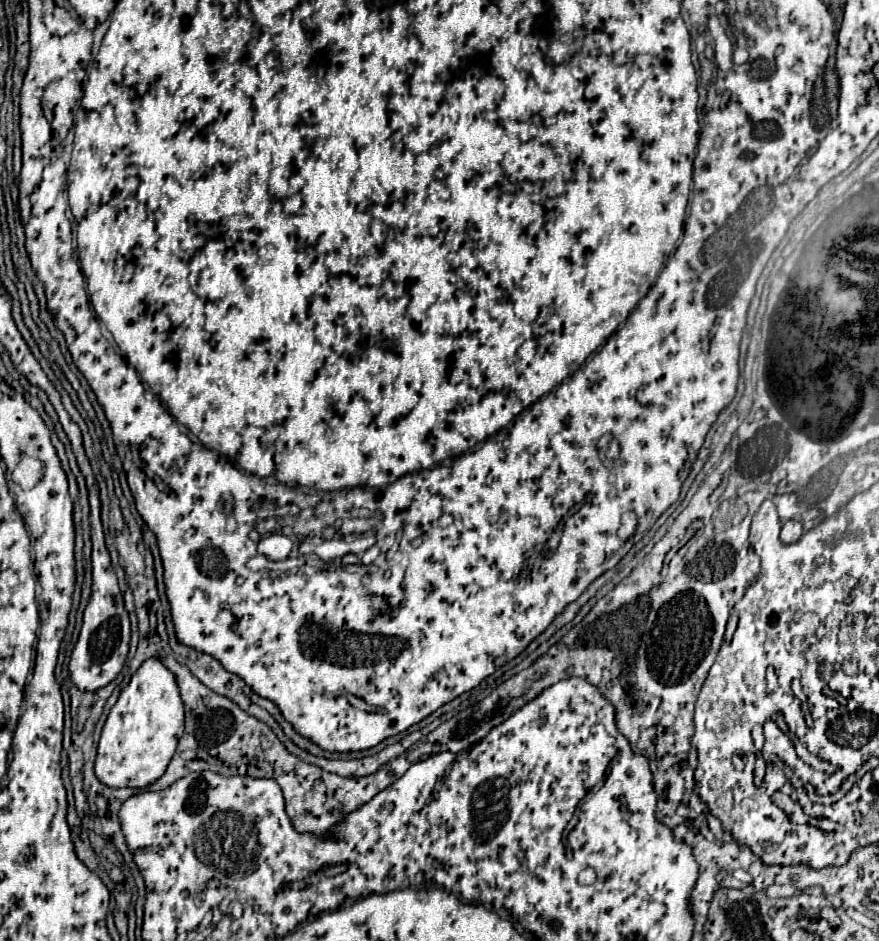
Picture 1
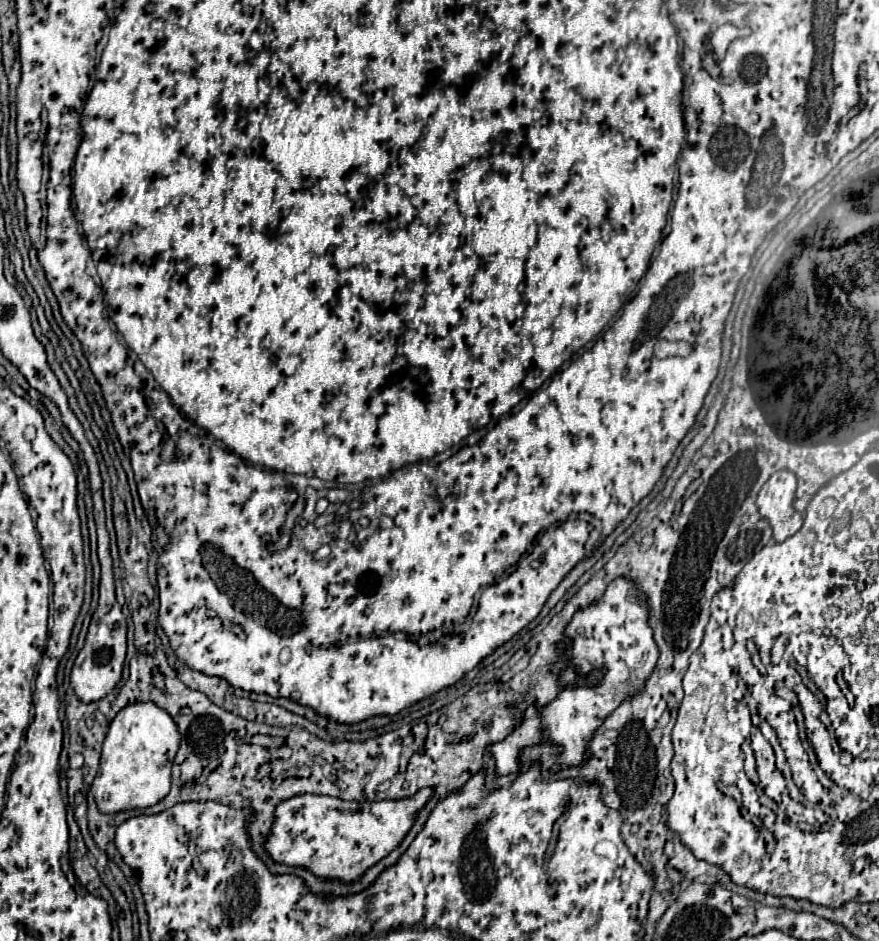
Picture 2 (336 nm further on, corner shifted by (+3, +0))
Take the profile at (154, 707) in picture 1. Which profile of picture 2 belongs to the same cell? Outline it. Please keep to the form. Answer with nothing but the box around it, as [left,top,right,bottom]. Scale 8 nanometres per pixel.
[91,701,179,813]

